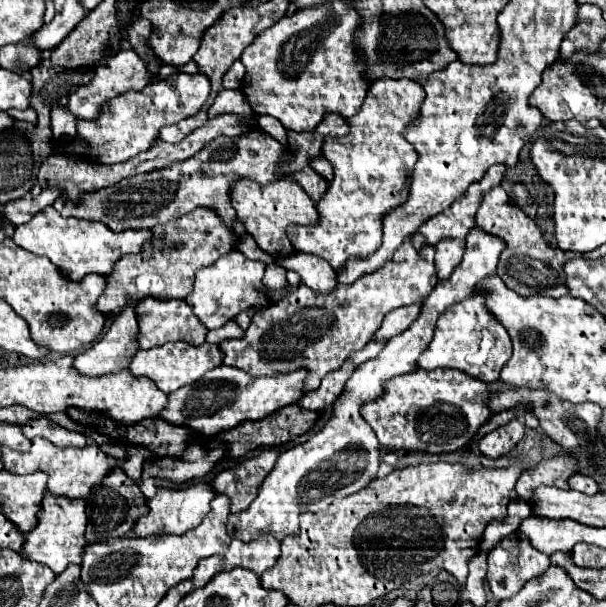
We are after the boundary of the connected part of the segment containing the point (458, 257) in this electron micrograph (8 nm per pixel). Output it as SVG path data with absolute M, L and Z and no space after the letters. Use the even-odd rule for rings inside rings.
M442 240L436 246L436 272L438 280L448 280L454 268L462 262L464 240Z

